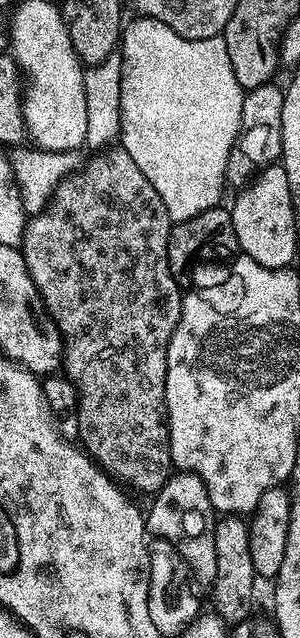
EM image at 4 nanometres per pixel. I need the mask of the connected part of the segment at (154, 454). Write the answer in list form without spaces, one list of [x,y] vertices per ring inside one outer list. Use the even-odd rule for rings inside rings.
[[[110,149],[99,157],[94,157],[94,160],[90,159],[81,171],[71,175],[57,188],[50,206],[27,222],[26,232],[22,235],[20,244],[22,256],[28,265],[28,273],[36,285],[38,294],[42,296],[44,305],[62,333],[62,369],[66,378],[71,379],[76,385],[79,393],[76,416],[79,439],[77,442],[111,479],[131,492],[150,491],[149,493],[156,493],[166,484],[166,480],[172,474],[170,425],[166,422],[167,349],[172,333],[180,321],[184,291],[183,288],[178,288],[181,287],[179,280],[172,277],[168,265],[168,237],[171,226],[168,209],[164,209],[164,201],[160,201],[160,193],[156,193],[156,189],[152,189],[148,177],[144,177],[144,173],[140,173],[136,161],[132,161],[132,157],[128,157],[126,151]]]

